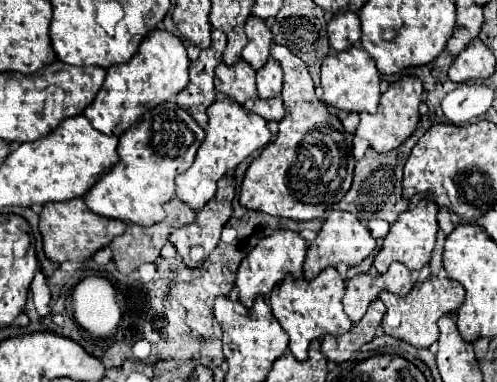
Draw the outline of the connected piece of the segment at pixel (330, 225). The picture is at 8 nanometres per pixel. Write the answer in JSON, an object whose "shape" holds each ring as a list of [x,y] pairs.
{"shape":[[[333,210],[323,222],[323,228],[319,230],[317,238],[309,244],[305,266],[303,266],[305,278],[315,278],[321,270],[325,270],[327,266],[337,266],[339,262],[345,262],[347,266],[355,266],[363,258],[367,258],[373,250],[375,250],[375,238],[371,236],[369,228],[363,226],[351,212]]]}

